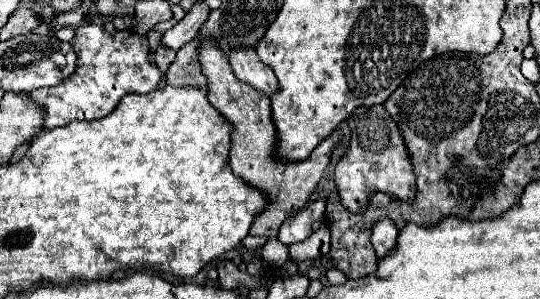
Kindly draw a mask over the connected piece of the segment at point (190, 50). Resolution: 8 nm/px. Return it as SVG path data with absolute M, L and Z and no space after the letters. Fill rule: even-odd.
M196 38L188 44L184 44L174 62L166 70L166 84L170 86L194 86L194 88L206 88L206 78L200 72L198 64L198 42Z

